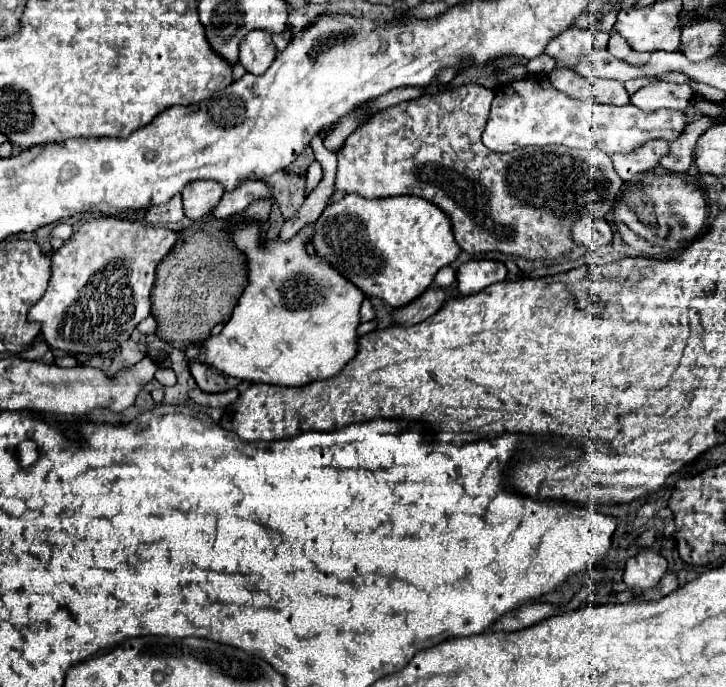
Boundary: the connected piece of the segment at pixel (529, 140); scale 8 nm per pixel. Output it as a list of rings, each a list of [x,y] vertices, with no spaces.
[[[526,76],[496,90],[490,120],[482,134],[482,142],[492,152],[514,152],[524,146],[548,146],[562,144],[568,148],[602,150],[608,156],[616,152],[632,152],[646,140],[662,138],[666,142],[676,140],[688,124],[684,112],[656,110],[644,112],[636,106],[604,106],[576,102],[574,98],[560,94],[546,76]]]

